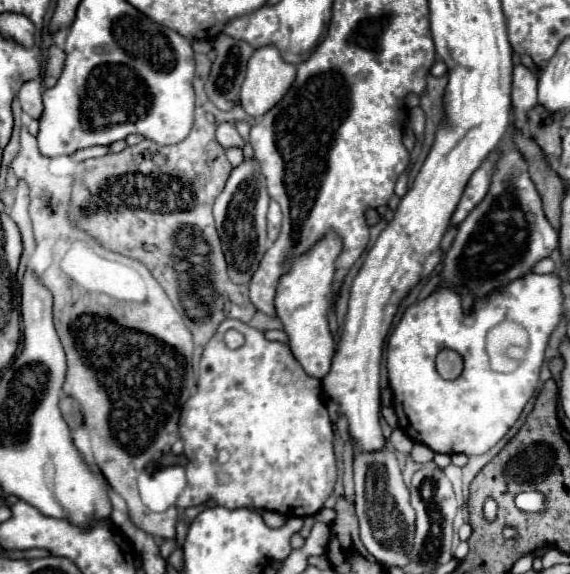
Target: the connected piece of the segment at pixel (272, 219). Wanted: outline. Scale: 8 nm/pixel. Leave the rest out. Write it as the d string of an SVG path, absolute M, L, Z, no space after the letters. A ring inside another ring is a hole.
M271 200L269 214L267 214L267 234L269 234L271 240L275 240L279 236L279 232L281 232L281 220L283 220L281 208L279 208L279 204L275 200Z

